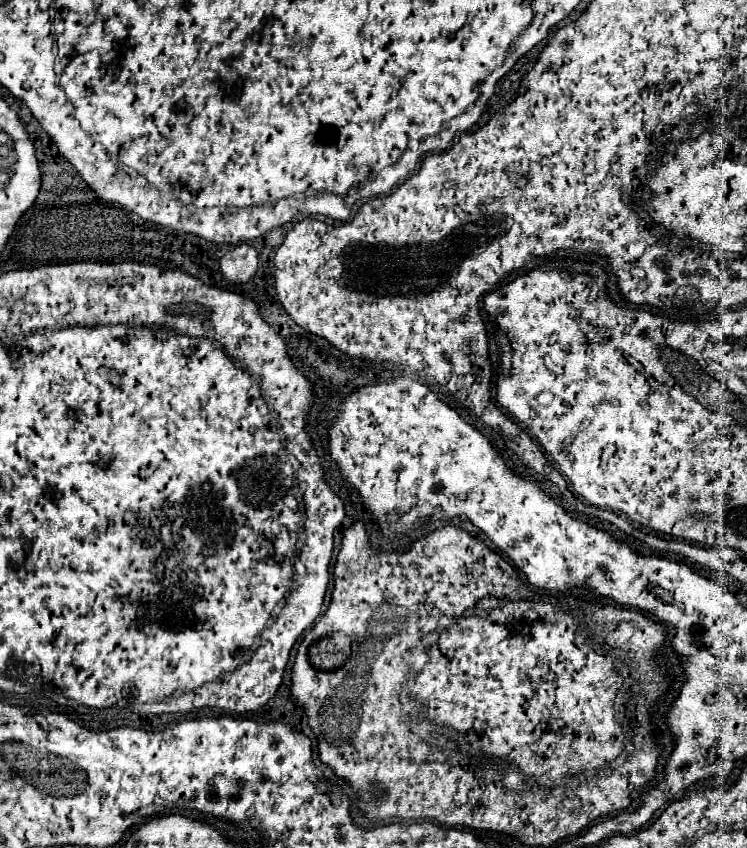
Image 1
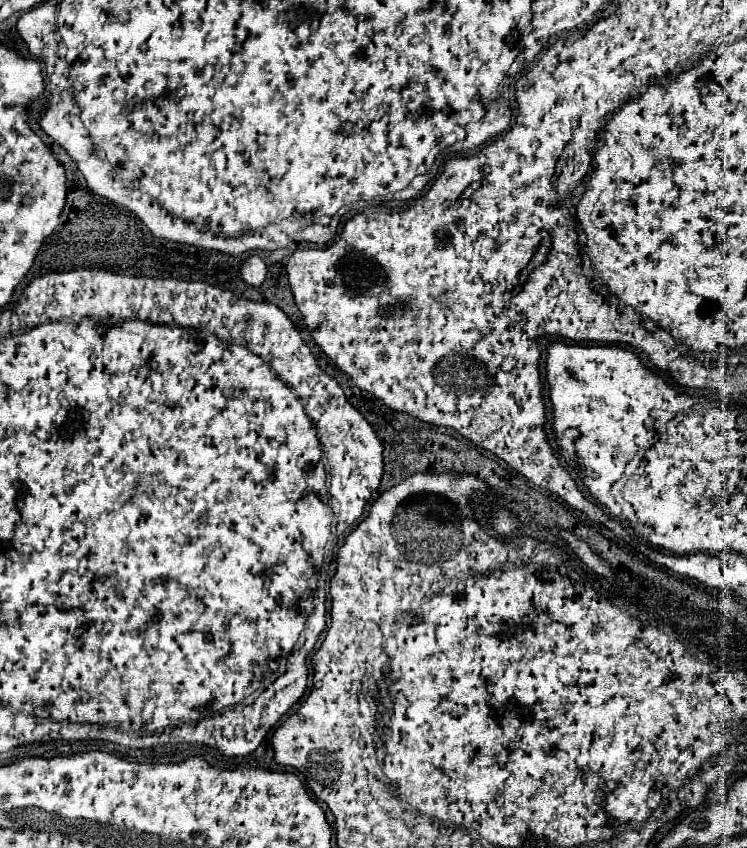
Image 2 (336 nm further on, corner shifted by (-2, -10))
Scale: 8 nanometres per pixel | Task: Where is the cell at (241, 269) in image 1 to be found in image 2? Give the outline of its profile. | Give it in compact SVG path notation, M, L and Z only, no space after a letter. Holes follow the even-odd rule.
M250 256L240 268L240 278L250 286L260 286L266 278L266 264L262 262L262 258Z

